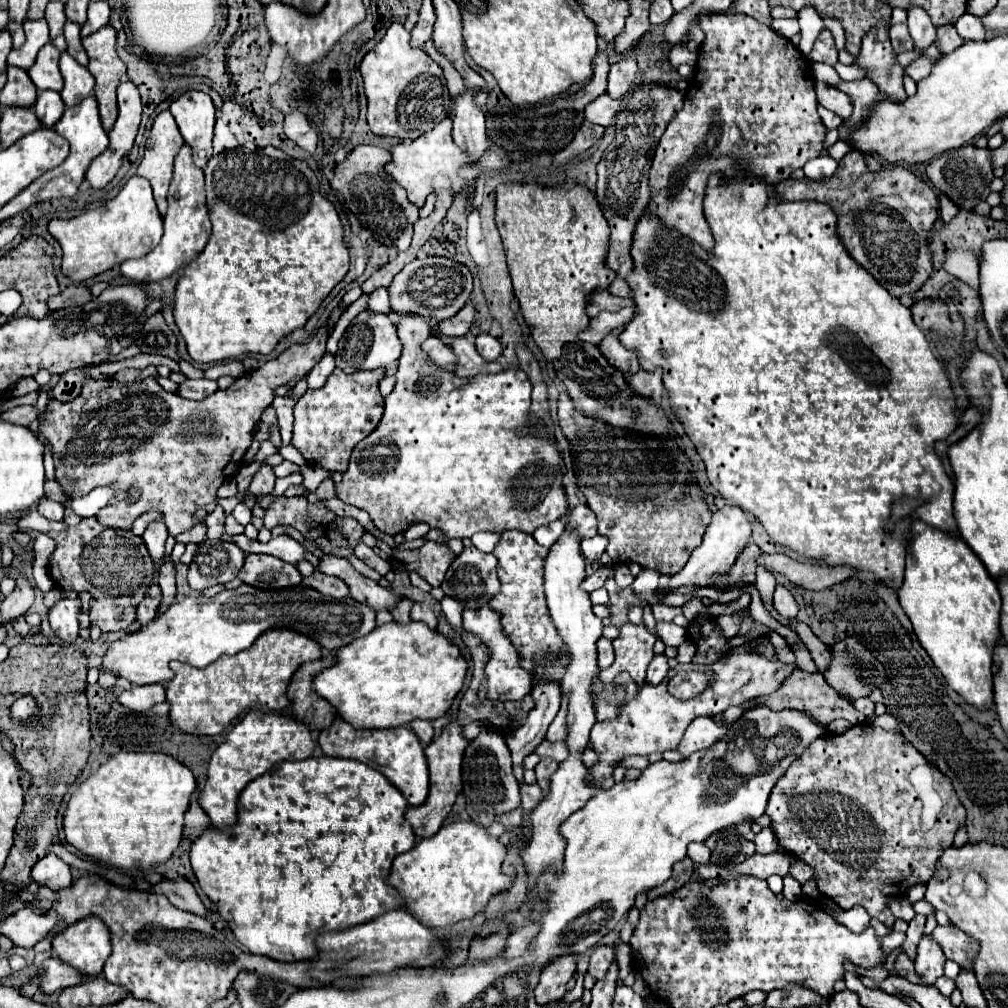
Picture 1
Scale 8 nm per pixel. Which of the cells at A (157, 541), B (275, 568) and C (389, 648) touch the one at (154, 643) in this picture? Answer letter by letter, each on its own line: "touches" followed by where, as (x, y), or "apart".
A: apart
B: touches (269, 588)
C: touches (355, 640)

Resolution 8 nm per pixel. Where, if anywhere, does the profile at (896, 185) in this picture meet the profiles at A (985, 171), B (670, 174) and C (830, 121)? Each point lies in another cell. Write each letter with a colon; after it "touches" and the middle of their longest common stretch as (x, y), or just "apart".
A: touches (934, 188)
B: touches (782, 181)
C: apart

